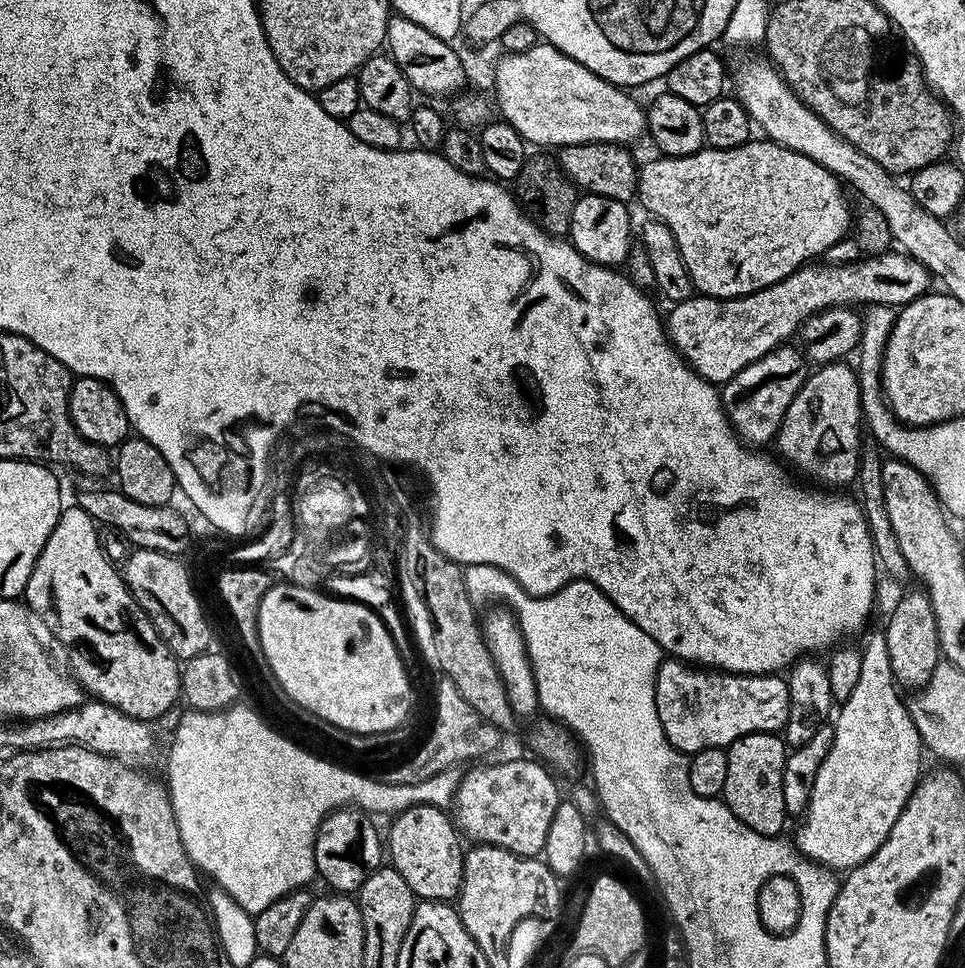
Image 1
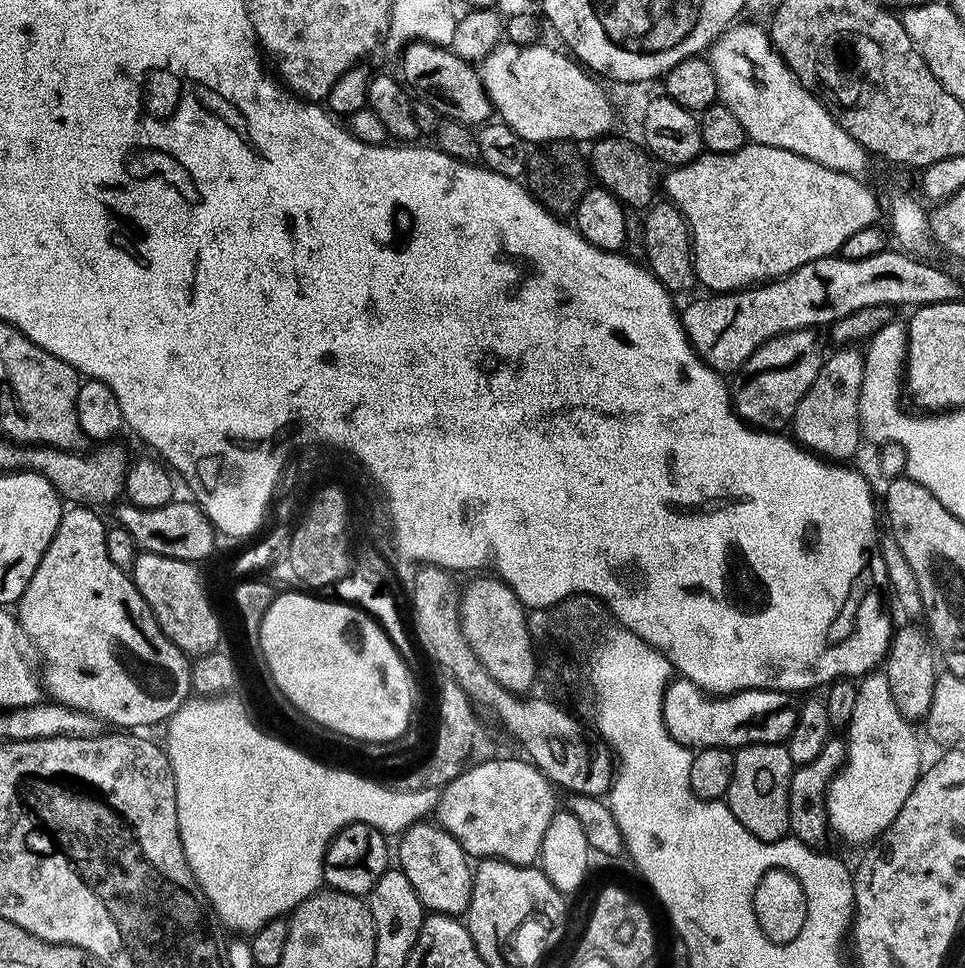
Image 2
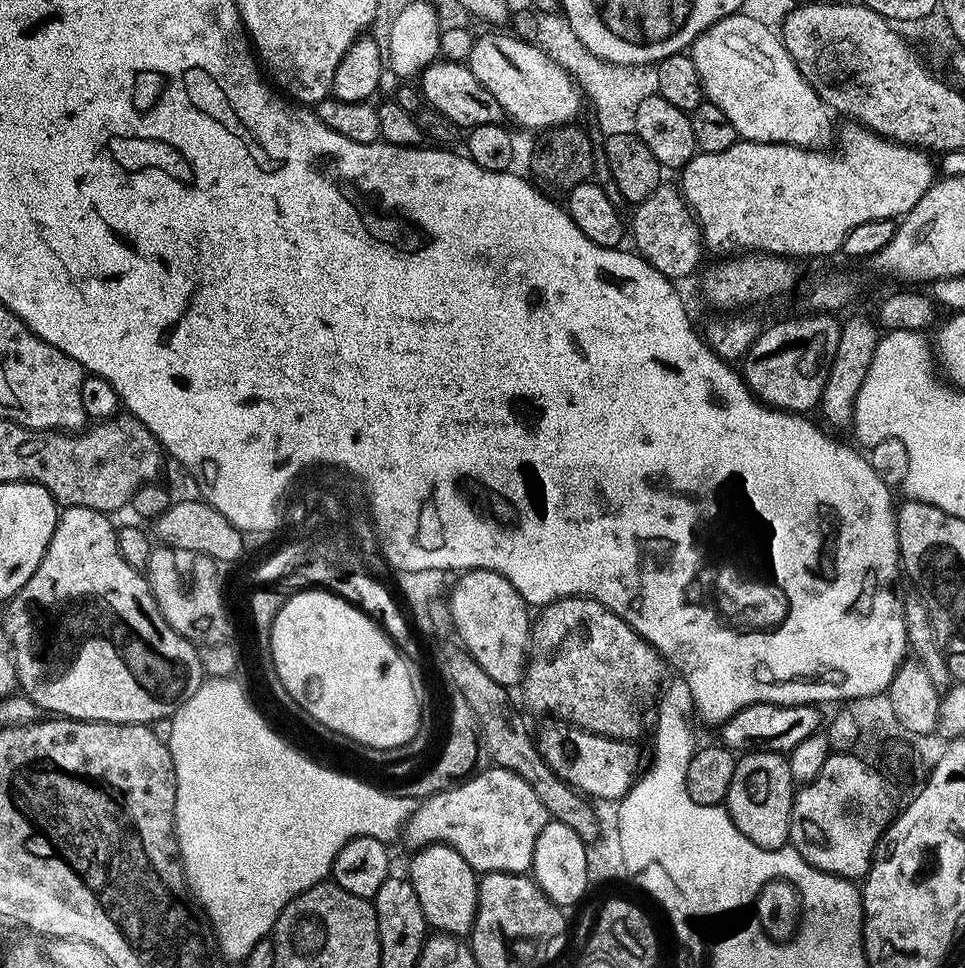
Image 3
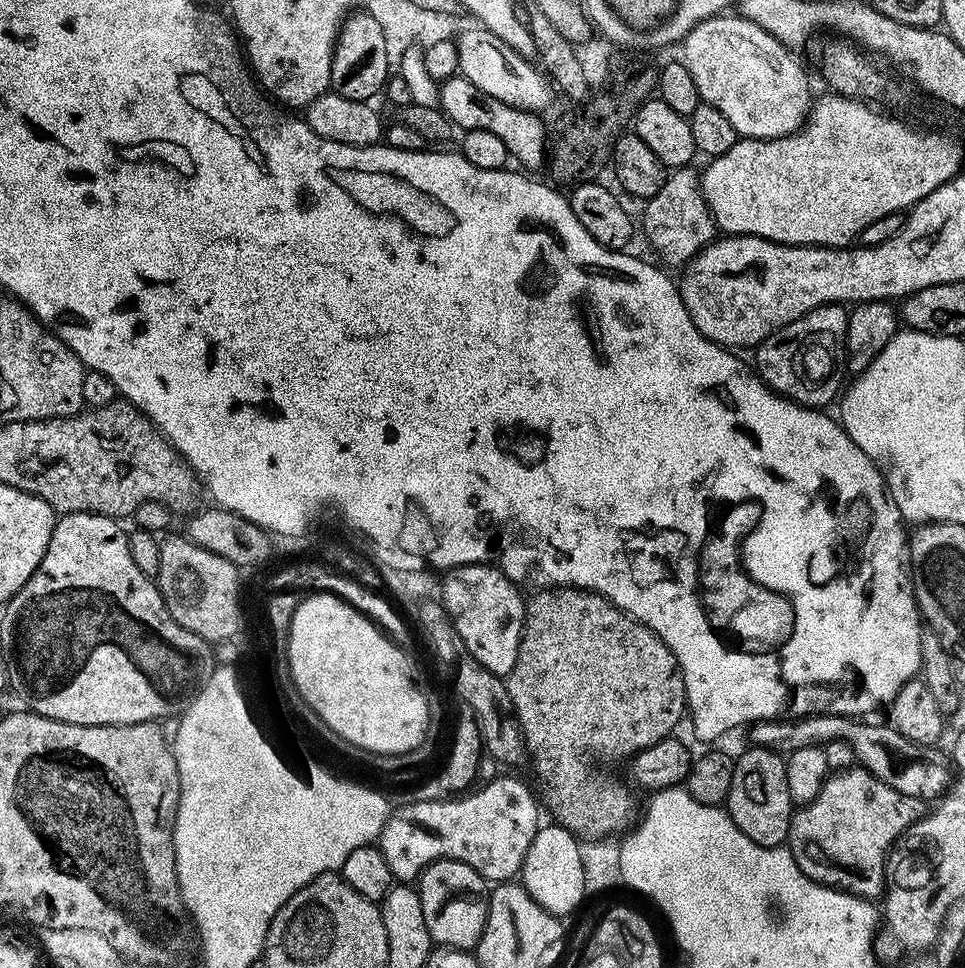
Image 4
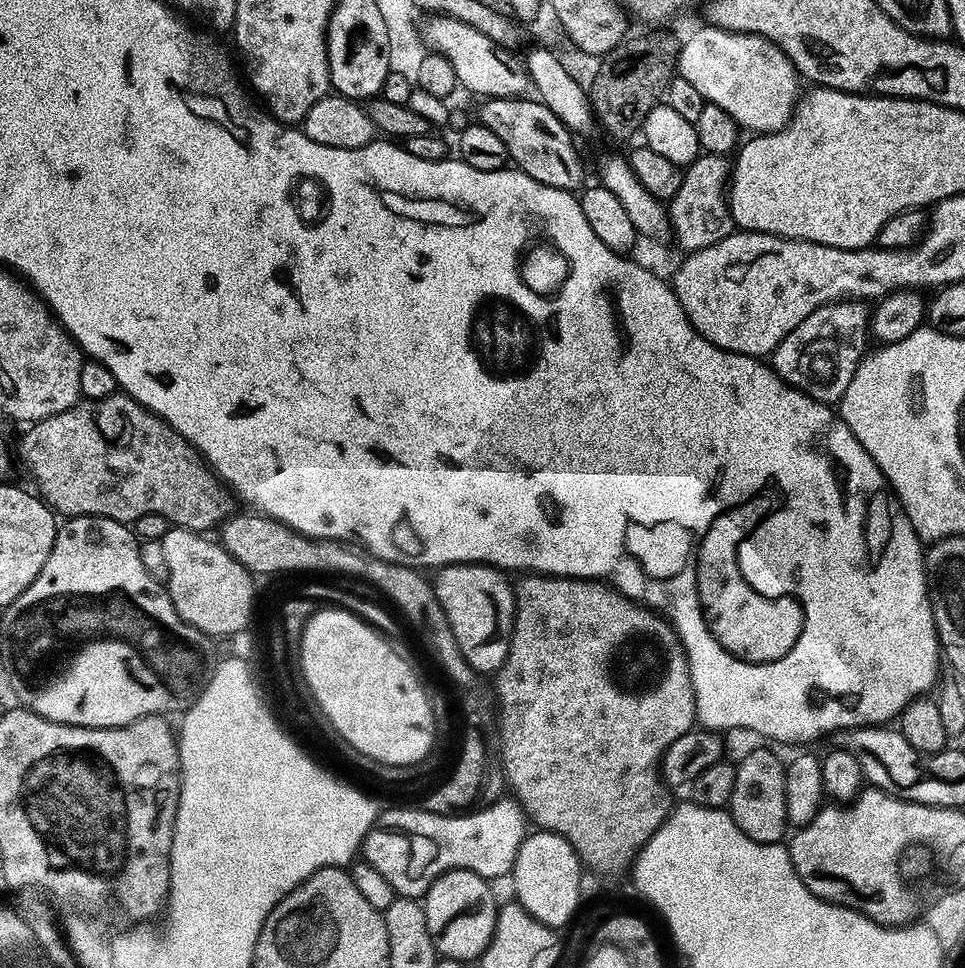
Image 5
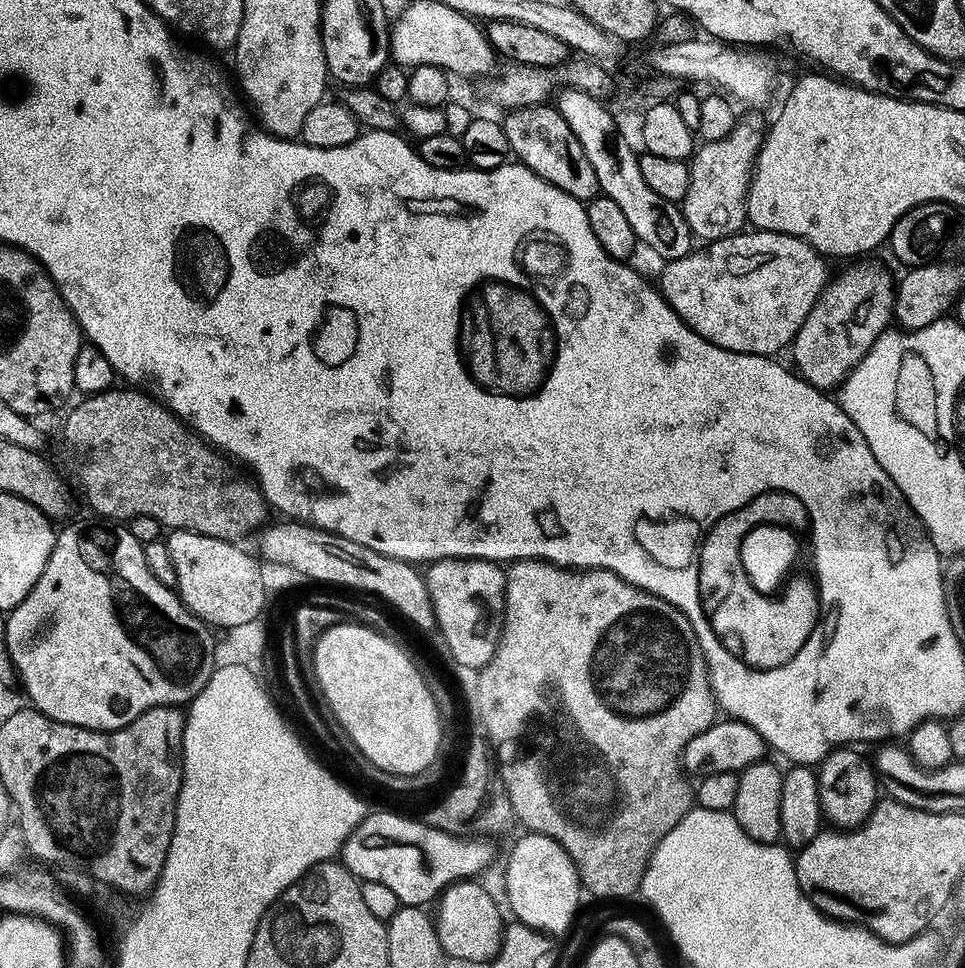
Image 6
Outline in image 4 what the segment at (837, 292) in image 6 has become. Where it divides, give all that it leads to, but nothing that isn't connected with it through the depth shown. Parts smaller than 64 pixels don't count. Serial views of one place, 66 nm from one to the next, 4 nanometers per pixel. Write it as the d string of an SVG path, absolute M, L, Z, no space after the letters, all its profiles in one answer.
M824 304L810 310L810 314L802 319L790 322L769 340L756 345L755 371L780 396L803 404L805 408L823 409L828 406L824 404L830 403L832 399L835 401L841 395L840 383L846 377L847 337L848 312L845 305Z

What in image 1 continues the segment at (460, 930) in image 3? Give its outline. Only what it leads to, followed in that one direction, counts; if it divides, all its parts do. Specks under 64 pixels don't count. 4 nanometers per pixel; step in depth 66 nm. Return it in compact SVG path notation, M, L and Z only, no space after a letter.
M419 804L395 813L391 820L388 832L386 828L386 856L391 867L406 878L406 886L420 900L455 901L462 886L466 848L460 845L462 836L453 817L445 809Z

